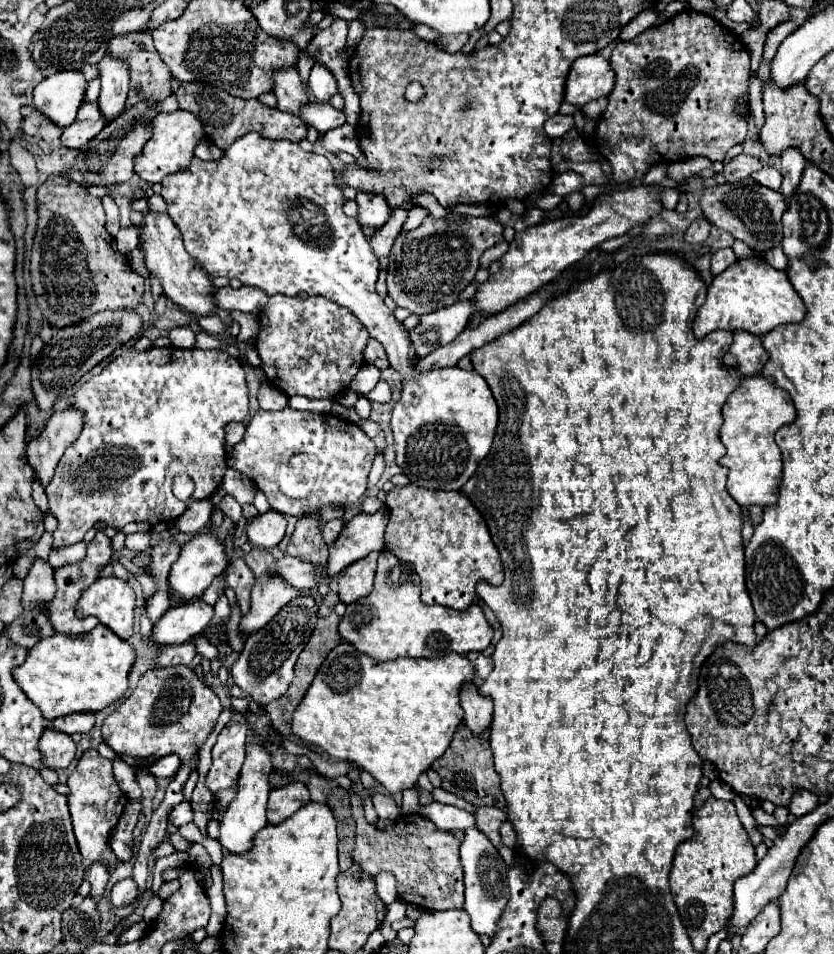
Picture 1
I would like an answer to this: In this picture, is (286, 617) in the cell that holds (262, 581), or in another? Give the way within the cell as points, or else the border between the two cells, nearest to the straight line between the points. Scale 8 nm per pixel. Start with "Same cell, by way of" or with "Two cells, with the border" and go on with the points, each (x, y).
Two cells, with the border (247, 634), (263, 628), (285, 604), (295, 599), (300, 593)

